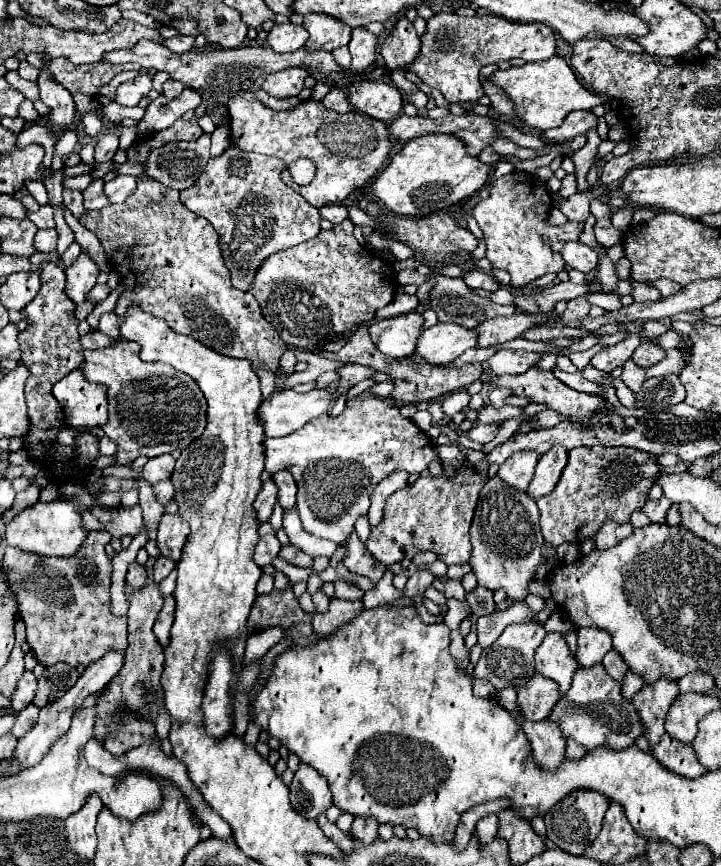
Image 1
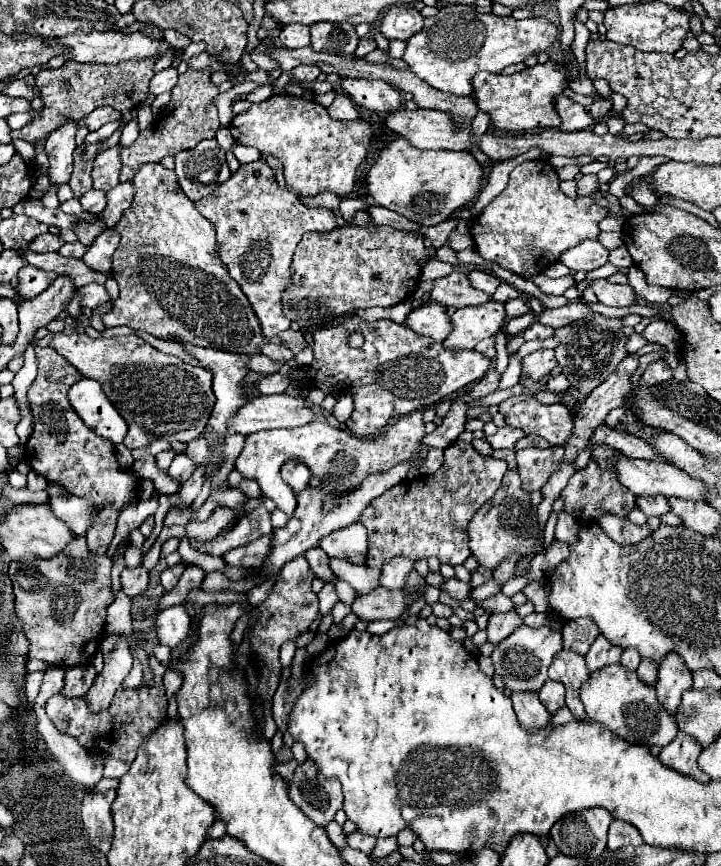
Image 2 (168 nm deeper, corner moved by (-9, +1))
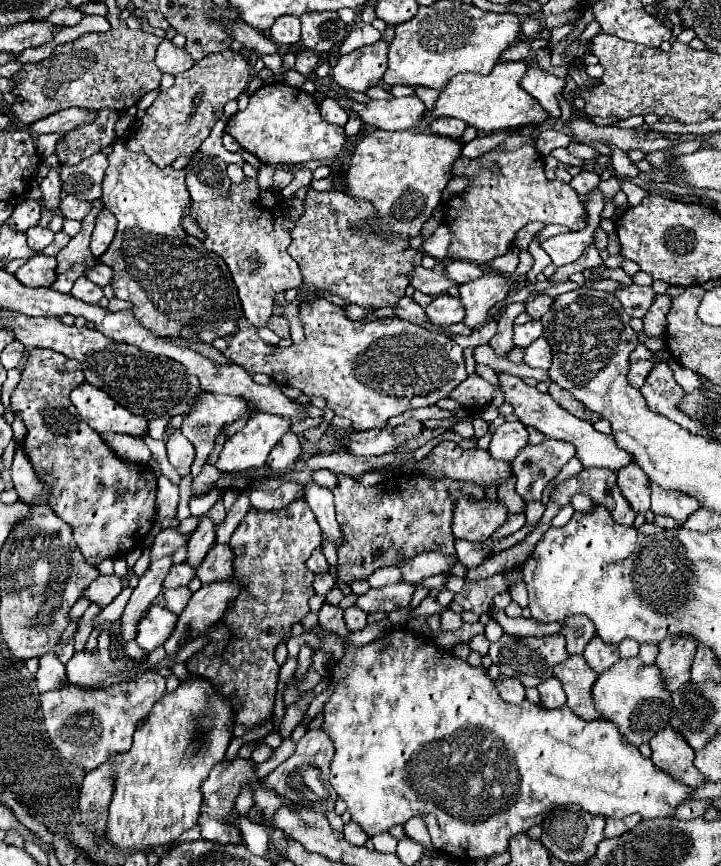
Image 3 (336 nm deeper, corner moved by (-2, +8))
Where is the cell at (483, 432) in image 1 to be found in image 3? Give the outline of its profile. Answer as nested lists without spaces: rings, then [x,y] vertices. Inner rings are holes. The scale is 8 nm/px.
[[[504,422],[496,428],[488,452],[496,460],[514,460],[516,454],[528,446],[526,426],[520,422]]]

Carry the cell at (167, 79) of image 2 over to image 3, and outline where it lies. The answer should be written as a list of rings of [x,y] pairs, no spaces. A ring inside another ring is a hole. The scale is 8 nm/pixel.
[[[162,40],[156,52],[156,66],[162,68],[164,74],[180,74],[184,70],[190,70],[194,64],[192,56],[184,48],[176,48],[170,40]]]

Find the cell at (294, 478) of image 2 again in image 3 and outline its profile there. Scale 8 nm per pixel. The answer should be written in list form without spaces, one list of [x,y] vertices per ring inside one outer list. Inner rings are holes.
[[[286,432],[280,442],[272,448],[270,456],[268,456],[268,468],[276,470],[276,472],[284,472],[288,470],[296,458],[300,454],[300,440],[296,434],[292,432]]]

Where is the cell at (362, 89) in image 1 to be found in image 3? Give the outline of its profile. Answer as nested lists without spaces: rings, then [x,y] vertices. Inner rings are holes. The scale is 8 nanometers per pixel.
[[[378,40],[376,44],[340,56],[338,64],[332,68],[332,76],[340,88],[366,92],[370,86],[382,80],[386,64],[388,64],[388,42]]]

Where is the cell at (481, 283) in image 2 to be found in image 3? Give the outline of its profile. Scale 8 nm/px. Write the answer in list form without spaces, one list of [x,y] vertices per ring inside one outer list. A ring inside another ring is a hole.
[[[452,260],[450,264],[446,264],[444,276],[456,284],[464,284],[468,280],[476,280],[476,276],[482,276],[482,268],[478,264],[472,264],[472,262]]]

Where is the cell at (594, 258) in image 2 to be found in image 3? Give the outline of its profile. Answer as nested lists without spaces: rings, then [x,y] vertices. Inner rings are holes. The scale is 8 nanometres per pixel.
[[[600,216],[588,220],[588,228],[578,230],[578,232],[566,232],[566,234],[558,234],[552,236],[548,240],[544,240],[540,246],[544,248],[544,252],[552,258],[554,266],[564,266],[570,264],[574,260],[578,260],[584,252],[586,246],[594,240],[594,230],[600,226]]]

